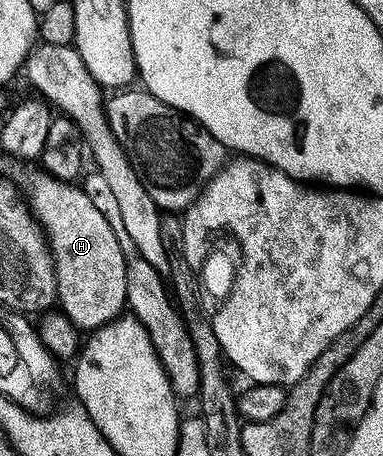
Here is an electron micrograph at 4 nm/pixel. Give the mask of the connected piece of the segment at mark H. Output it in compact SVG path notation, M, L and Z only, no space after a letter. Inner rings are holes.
M40 168L23 171L19 186L33 211L33 217L44 230L45 240L53 253L60 313L67 315L81 332L100 330L102 326L122 317L127 306L127 252L119 240L115 240L115 232L111 232L111 224L107 224L107 216L103 216L103 212L91 204L80 185L59 180Z

